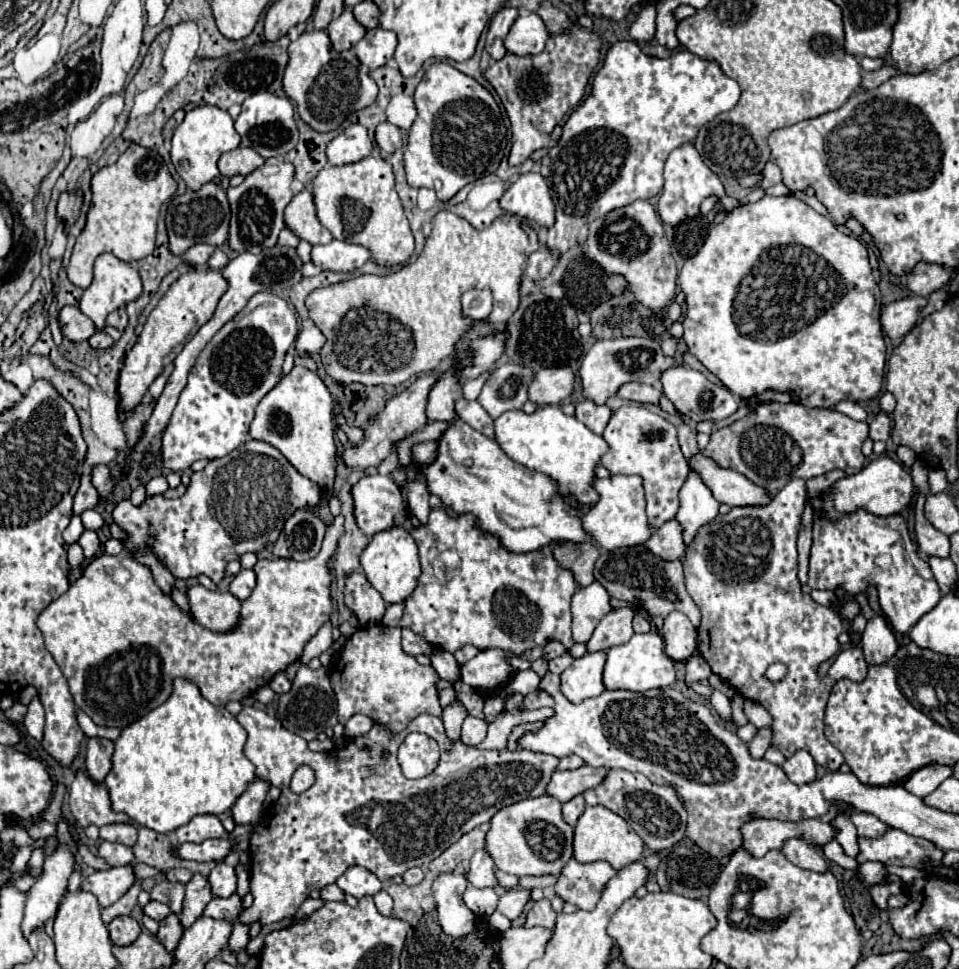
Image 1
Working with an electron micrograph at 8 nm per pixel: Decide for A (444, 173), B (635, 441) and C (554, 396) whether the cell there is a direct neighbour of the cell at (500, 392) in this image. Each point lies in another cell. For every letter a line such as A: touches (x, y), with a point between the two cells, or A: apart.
A: apart
B: apart
C: touches (531, 384)

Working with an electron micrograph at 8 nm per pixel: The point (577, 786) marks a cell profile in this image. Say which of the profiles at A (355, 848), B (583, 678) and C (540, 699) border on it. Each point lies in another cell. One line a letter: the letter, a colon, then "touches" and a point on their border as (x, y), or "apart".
A: touches (550, 779)
B: apart
C: apart

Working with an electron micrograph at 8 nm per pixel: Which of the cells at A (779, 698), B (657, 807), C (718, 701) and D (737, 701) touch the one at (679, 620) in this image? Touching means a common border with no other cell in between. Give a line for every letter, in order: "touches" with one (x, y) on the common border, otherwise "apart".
A: touches (696, 638)
B: apart
C: apart
D: apart

